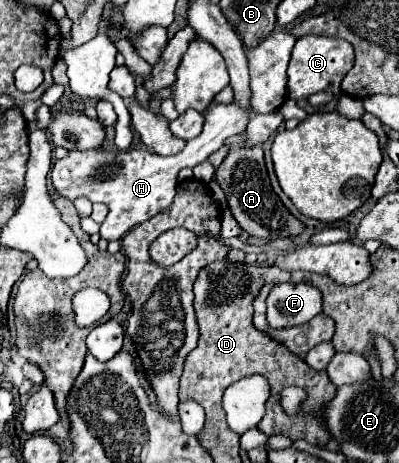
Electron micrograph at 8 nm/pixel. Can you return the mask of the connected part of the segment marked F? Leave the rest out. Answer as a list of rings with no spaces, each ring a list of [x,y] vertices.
[[[307,283],[275,285],[267,297],[267,323],[273,329],[305,325],[321,313],[321,293]]]

